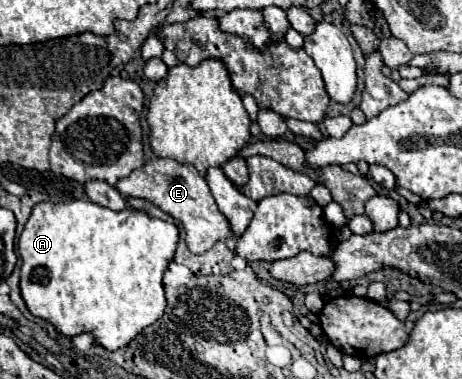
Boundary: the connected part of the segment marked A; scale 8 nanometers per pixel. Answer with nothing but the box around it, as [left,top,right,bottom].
[18,200,178,350]

